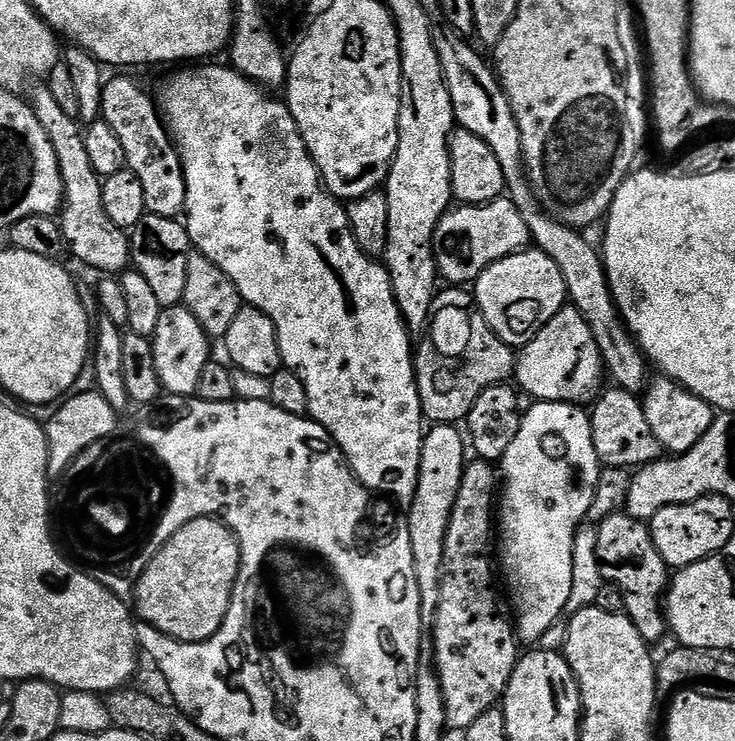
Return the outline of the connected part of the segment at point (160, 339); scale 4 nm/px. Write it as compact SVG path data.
M183 306L165 308L158 318L158 330L150 338L154 350L154 367L158 370L161 389L169 396L194 396L198 377L213 359L210 338L198 323L198 318Z

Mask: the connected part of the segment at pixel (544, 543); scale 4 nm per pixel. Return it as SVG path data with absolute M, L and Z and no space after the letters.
M536 402L532 409L523 413L518 438L510 442L502 467L502 495L498 500L498 564L508 575L508 592L516 607L514 627L517 637L524 642L538 642L565 615L564 607L573 581L576 530L585 523L598 486L602 465L596 459L589 413L575 404Z

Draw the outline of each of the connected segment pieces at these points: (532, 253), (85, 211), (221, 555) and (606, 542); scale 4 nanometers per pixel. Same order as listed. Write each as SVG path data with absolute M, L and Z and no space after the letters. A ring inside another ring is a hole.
M532 246L523 252L515 252L498 262L489 264L485 272L474 282L474 299L479 312L490 330L503 344L519 350L524 347L558 310L566 307L568 291L562 282L562 270L558 265Z
M40 82L30 95L30 103L34 110L34 118L42 130L46 130L46 138L50 138L50 146L54 146L54 154L58 158L58 170L62 174L64 202L60 205L58 221L64 239L64 247L76 260L81 260L88 268L100 274L123 274L129 271L132 264L132 247L128 241L129 233L123 228L114 226L106 214L106 206L102 206L102 177L90 166L90 157L86 154L84 128L77 117L64 113L62 106L50 94L47 83Z
M195 516L180 527L155 555L149 557L147 566L137 575L132 595L135 613L145 625L166 634L172 640L182 641L183 644L208 641L221 628L229 612L240 566L240 543L231 528L217 517Z
M619 511L599 521L597 527L597 560L600 563L601 578L605 585L616 588L624 599L625 616L634 622L638 634L649 645L666 636L666 617L662 597L670 583L670 569L658 554L652 541L652 529L645 521Z

